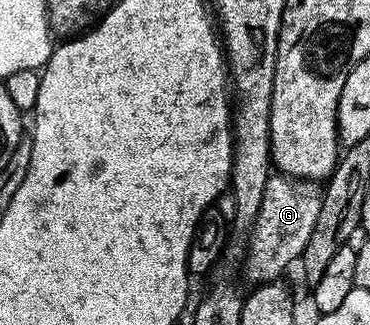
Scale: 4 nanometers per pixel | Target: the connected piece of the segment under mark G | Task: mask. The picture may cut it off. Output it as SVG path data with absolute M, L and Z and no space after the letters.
M271 175L256 223L250 232L250 248L244 258L244 277L250 283L279 280L285 274L288 263L302 256L304 247L308 247L308 239L312 239L312 227L316 227L316 219L320 215L322 194L323 190L315 182Z

